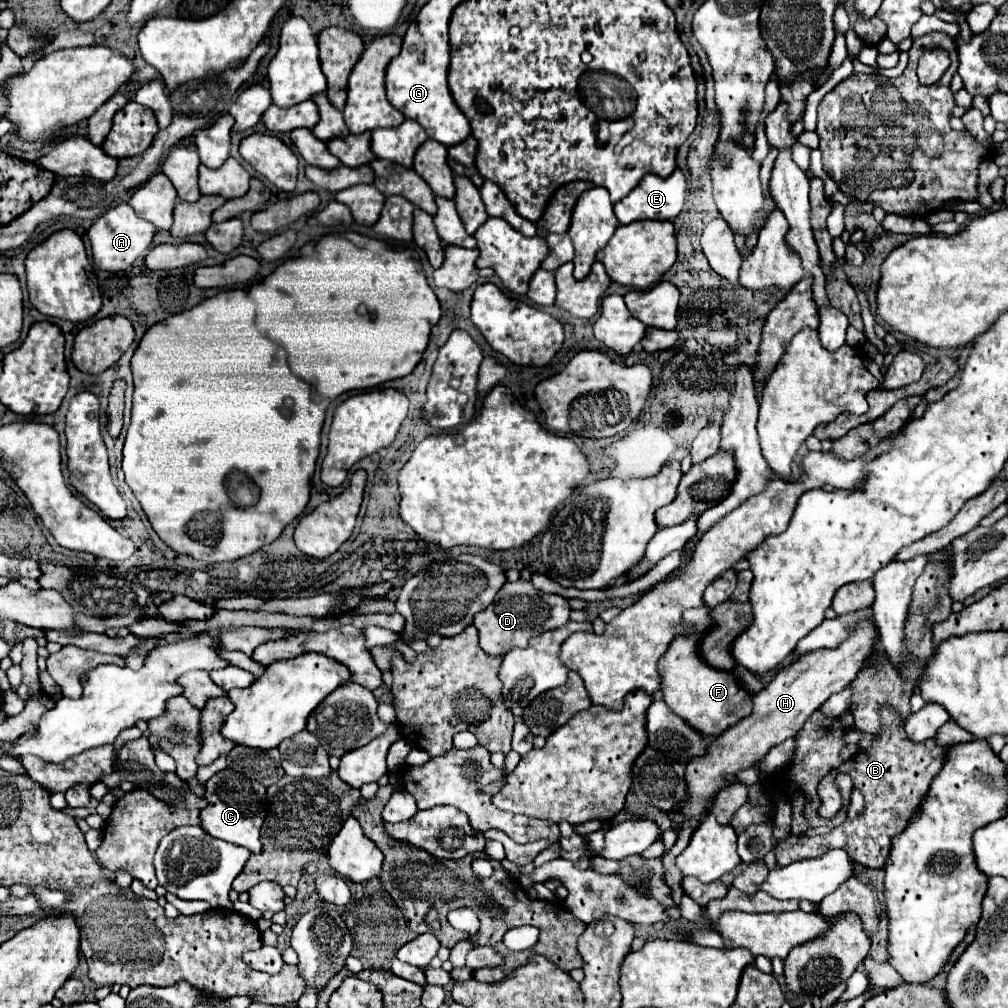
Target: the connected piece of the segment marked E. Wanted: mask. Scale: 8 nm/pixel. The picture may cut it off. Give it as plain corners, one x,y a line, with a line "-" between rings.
676,168
668,178
646,174
646,178
642,178
642,182
626,198
614,204
614,212
620,224
630,224
636,220
674,220
684,206
684,198
686,198
686,178
682,170

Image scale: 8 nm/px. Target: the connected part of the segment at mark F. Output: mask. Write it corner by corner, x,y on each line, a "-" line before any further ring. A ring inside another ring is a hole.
710,606
702,608
690,608
684,610
682,622
686,626
694,628
694,634
678,634
674,642
670,642
670,650
662,656
662,682
660,692
662,700
670,706
674,714
688,720
698,732
704,736
718,736
726,732
730,726
738,724
740,718
746,718
752,712
752,694
742,688
738,678
732,672
726,670
714,670
712,666
706,666
702,658
698,658
698,638
714,626
714,620
710,618

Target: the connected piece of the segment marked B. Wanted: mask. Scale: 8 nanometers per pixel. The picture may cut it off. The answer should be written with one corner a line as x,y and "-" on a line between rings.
882,710
882,734
874,738
868,750
858,750
850,760
842,762
838,768
852,776
854,788
864,796
864,810
856,820
846,820
826,836
788,836
778,842
774,854
778,866
788,866
802,858
818,858
828,850
844,848
850,858
866,868
882,868
892,846
892,838
900,834
908,822
918,814
922,800
928,794
932,778
942,770
946,760
946,746
938,746
934,738
926,742
910,742
906,738
904,726
898,726
898,714
894,710

